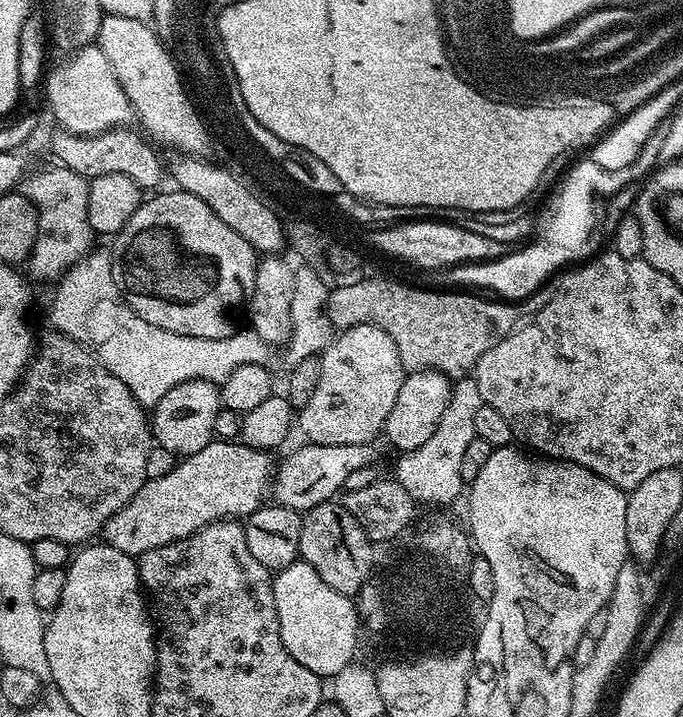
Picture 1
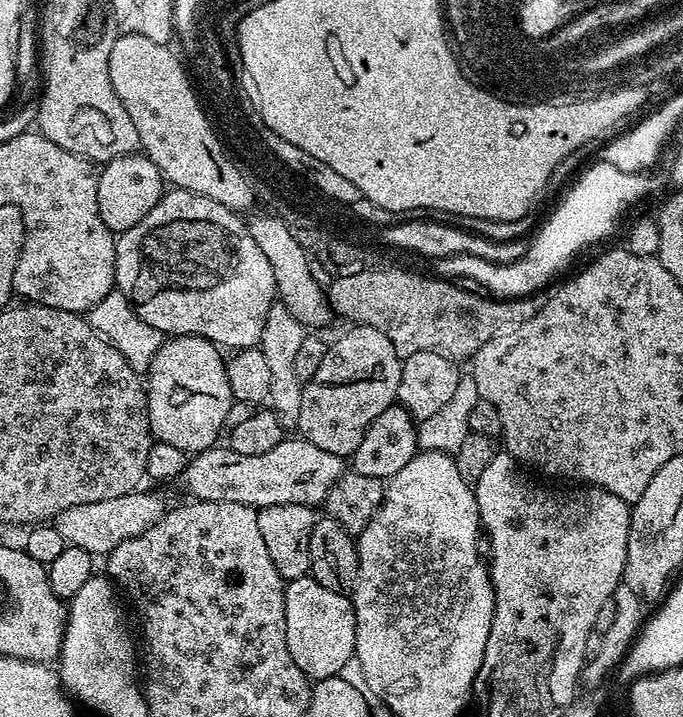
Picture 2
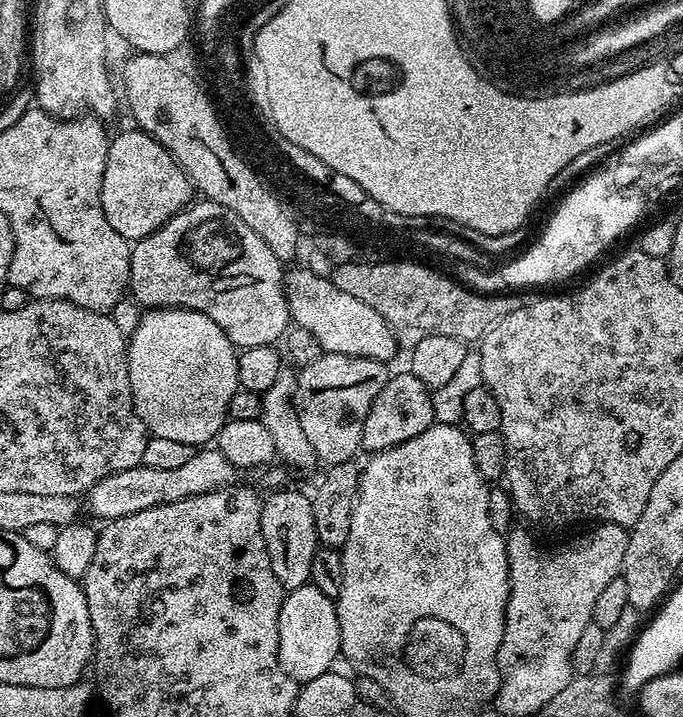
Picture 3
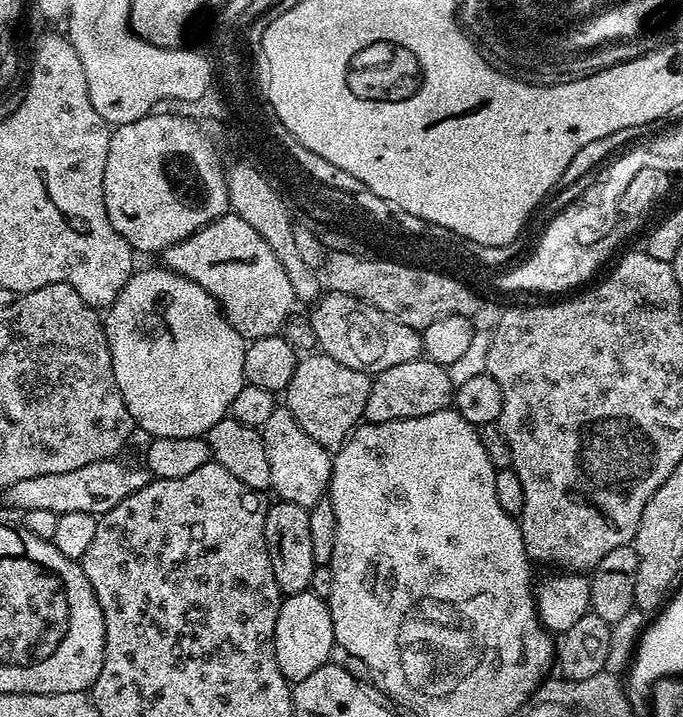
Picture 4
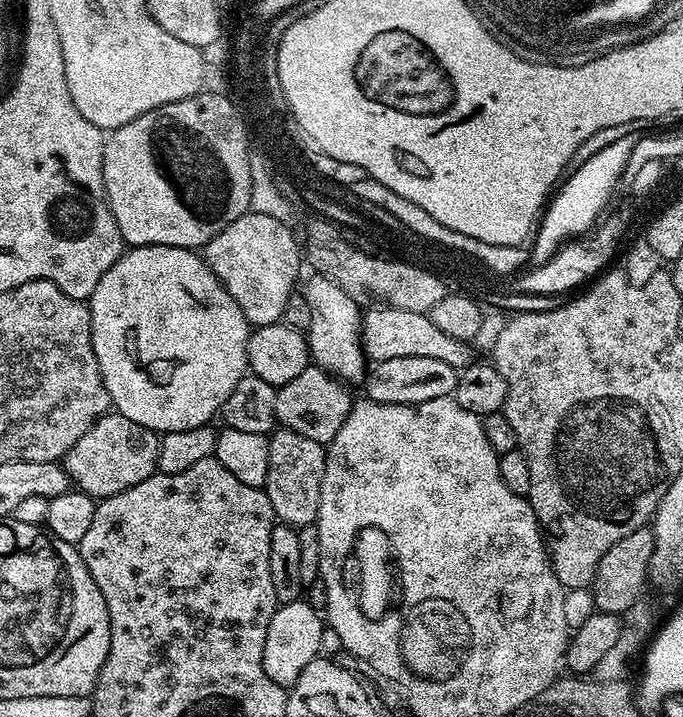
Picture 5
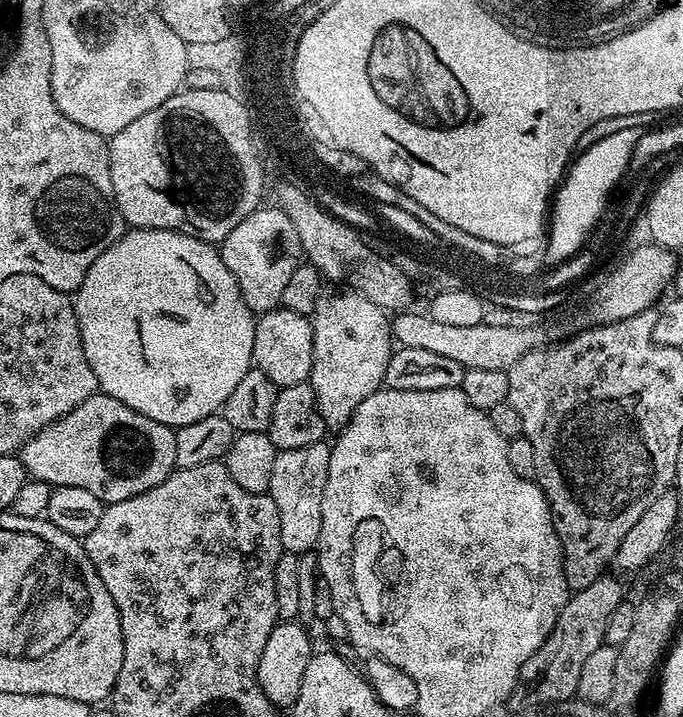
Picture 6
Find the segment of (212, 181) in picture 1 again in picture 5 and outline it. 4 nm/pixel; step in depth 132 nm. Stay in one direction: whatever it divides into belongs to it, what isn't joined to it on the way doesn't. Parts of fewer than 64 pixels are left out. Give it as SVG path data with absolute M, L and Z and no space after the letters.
M369 307L362 316L362 343L365 357L372 362L386 358L438 358L446 362L446 366L459 370L467 368L474 360L474 348L469 341L445 334L430 322L427 314L414 310Z

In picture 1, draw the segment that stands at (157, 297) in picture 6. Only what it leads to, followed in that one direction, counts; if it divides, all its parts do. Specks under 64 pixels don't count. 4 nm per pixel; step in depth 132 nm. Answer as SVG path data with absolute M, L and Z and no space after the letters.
M191 380L174 386L166 398L156 403L150 412L150 423L155 443L173 452L178 458L193 456L202 446L214 439L214 418L218 418L222 405L217 385L205 380Z

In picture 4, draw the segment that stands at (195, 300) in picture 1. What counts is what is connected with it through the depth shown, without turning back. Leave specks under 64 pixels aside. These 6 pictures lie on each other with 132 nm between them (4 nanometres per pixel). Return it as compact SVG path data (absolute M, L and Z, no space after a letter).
M220 216L187 240L164 249L162 259L173 272L198 282L198 286L219 300L224 317L245 341L277 335L293 315L292 304L297 303L294 286L290 286L290 278L278 260L278 254L241 216Z

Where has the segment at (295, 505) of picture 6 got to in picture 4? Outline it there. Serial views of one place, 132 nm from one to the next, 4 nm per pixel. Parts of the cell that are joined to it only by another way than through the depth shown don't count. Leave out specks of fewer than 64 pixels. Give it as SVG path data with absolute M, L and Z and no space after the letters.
M277 406L274 414L266 418L262 429L266 458L270 458L271 491L286 502L294 502L303 508L312 508L319 500L325 499L328 484L332 481L332 456L329 449L318 446L302 426L290 414L290 410Z

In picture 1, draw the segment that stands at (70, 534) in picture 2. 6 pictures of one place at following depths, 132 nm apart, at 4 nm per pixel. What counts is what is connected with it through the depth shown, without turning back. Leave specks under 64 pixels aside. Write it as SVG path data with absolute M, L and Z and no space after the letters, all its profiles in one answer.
M214 438L198 454L183 457L170 474L162 478L145 480L138 494L114 514L106 522L102 533L103 543L114 546L114 550L122 550L122 554L138 558L150 550L158 550L158 546L170 546L170 542L178 542L206 526L219 520L229 518L246 518L254 514L269 499L274 473L278 467L272 452L260 452L239 442Z

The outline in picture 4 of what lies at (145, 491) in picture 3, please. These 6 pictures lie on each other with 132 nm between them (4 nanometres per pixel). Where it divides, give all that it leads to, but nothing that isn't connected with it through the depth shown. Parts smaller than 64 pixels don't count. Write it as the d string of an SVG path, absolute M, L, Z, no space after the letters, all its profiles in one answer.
M116 458L99 460L90 462L90 466L82 466L79 470L70 470L70 474L38 474L38 478L22 478L22 482L14 482L6 489L6 495L17 510L50 510L57 516L81 512L99 518L105 516L110 510L114 510L114 506L118 506L122 498L130 498L134 490L142 490L142 486L146 486L149 482L150 473L147 468L143 466L131 468L128 464L119 464L120 462Z

